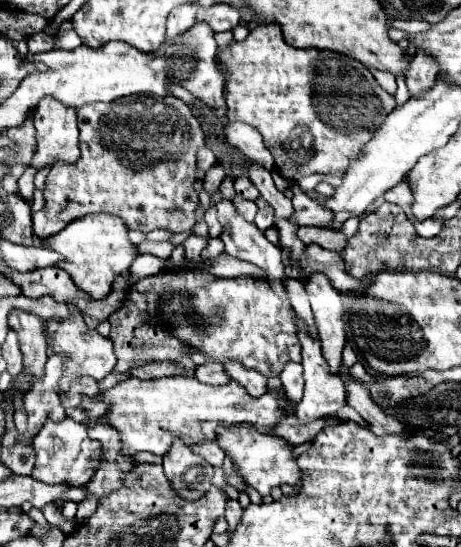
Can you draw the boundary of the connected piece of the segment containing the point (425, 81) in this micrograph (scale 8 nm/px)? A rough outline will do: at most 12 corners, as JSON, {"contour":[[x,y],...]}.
{"contour":[[417,50],[407,72],[409,94],[431,86],[437,58]]}

